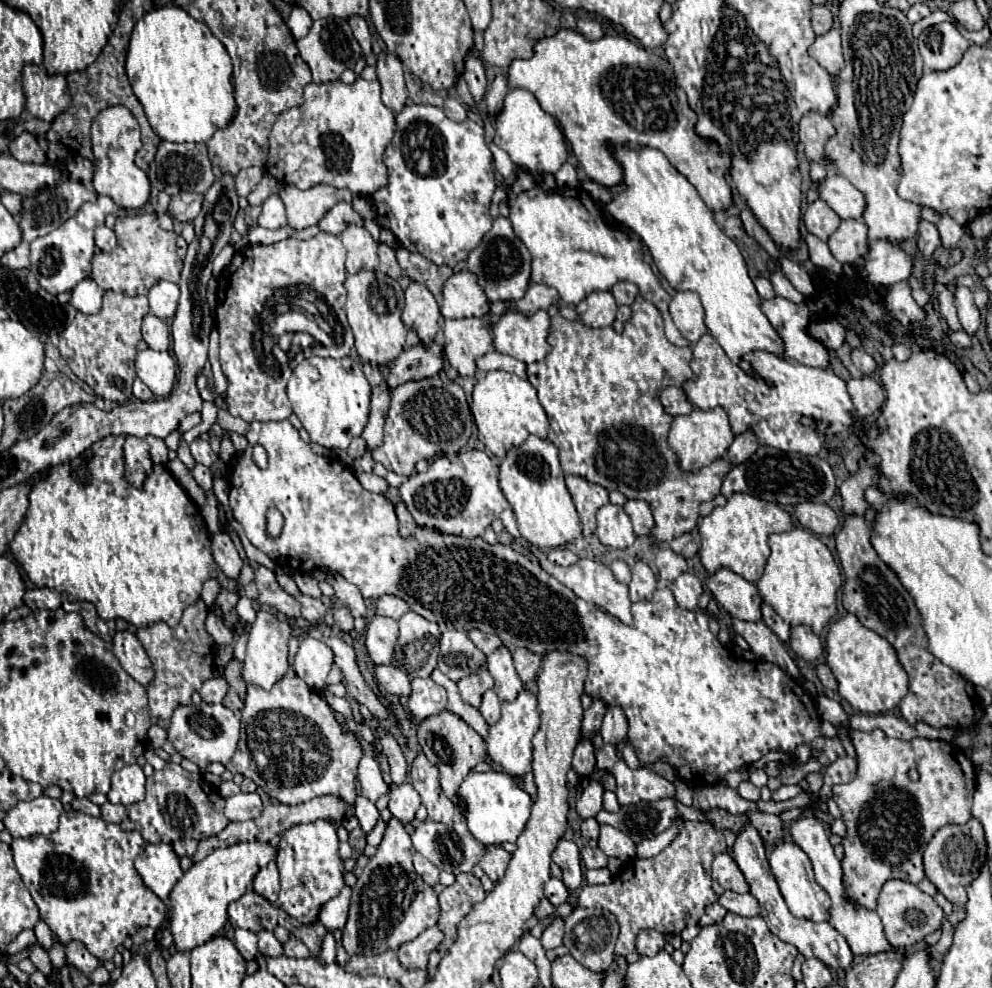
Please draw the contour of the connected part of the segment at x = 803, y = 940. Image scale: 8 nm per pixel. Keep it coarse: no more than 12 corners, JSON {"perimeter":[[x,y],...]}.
{"perimeter":[[750,823],[732,857],[774,935],[830,969],[852,963],[846,939],[826,921],[798,919],[770,871]]}

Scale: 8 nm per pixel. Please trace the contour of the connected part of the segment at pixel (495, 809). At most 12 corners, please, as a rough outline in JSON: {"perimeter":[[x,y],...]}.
{"perimeter":[[470,771],[458,789],[468,831],[516,843],[532,801],[506,773]]}

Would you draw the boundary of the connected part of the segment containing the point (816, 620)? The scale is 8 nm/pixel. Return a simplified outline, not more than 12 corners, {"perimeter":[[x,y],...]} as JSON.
{"perimeter":[[806,529],[770,535],[756,583],[788,625],[820,635],[842,575]]}

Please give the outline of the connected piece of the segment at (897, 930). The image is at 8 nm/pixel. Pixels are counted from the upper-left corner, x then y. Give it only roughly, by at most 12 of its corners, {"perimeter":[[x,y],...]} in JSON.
{"perimeter":[[884,883],[876,913],[888,943],[912,949],[942,909],[912,883]]}

